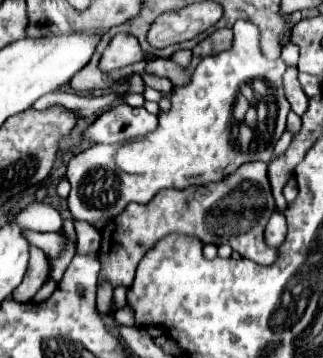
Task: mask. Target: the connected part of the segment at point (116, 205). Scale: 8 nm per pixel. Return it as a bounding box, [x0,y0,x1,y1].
[66,20,286,224]

